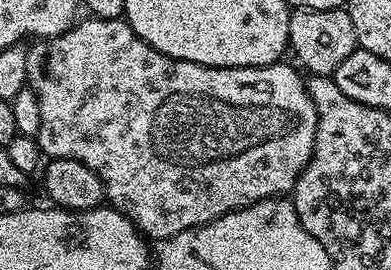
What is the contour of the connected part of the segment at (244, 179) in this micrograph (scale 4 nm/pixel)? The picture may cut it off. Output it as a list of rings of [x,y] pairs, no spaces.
[[[88,16],[85,19],[85,22],[77,21],[65,34],[59,34],[47,43],[48,63],[44,66],[44,75],[34,83],[38,106],[42,108],[42,128],[35,136],[41,155],[78,160],[78,164],[86,164],[86,168],[90,168],[90,172],[102,180],[107,205],[126,215],[141,234],[152,240],[178,236],[178,232],[204,226],[210,220],[226,216],[231,210],[241,210],[244,206],[267,198],[287,195],[296,187],[298,176],[314,152],[316,109],[314,100],[310,100],[308,95],[305,79],[300,79],[301,71],[295,65],[287,66],[287,61],[281,60],[271,66],[203,66],[158,52],[136,35],[134,28],[124,18]]]

